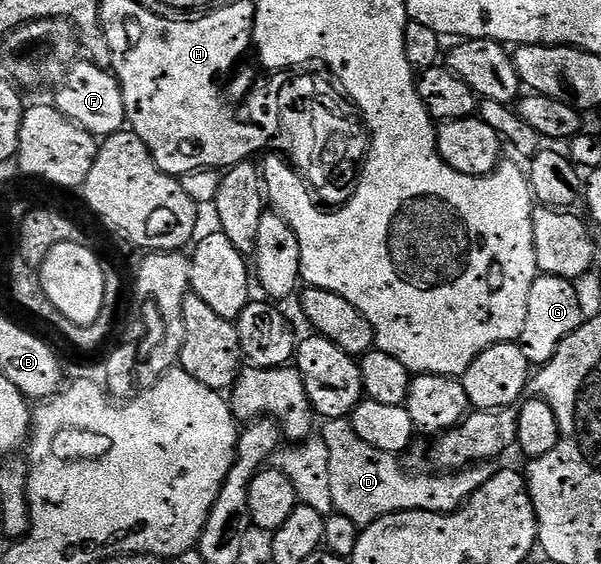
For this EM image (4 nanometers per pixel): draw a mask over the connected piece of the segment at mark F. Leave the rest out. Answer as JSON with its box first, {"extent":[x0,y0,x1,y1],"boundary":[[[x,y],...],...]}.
{"extent":[52,60,127,140],"boundary":[[[94,60],[82,61],[75,61],[61,81],[57,83],[59,84],[58,91],[52,98],[52,105],[64,117],[76,123],[81,130],[87,130],[89,134],[94,135],[95,139],[101,140],[110,134],[118,133],[127,125],[124,96],[118,79],[107,67],[105,70],[104,67],[97,66]]]}

